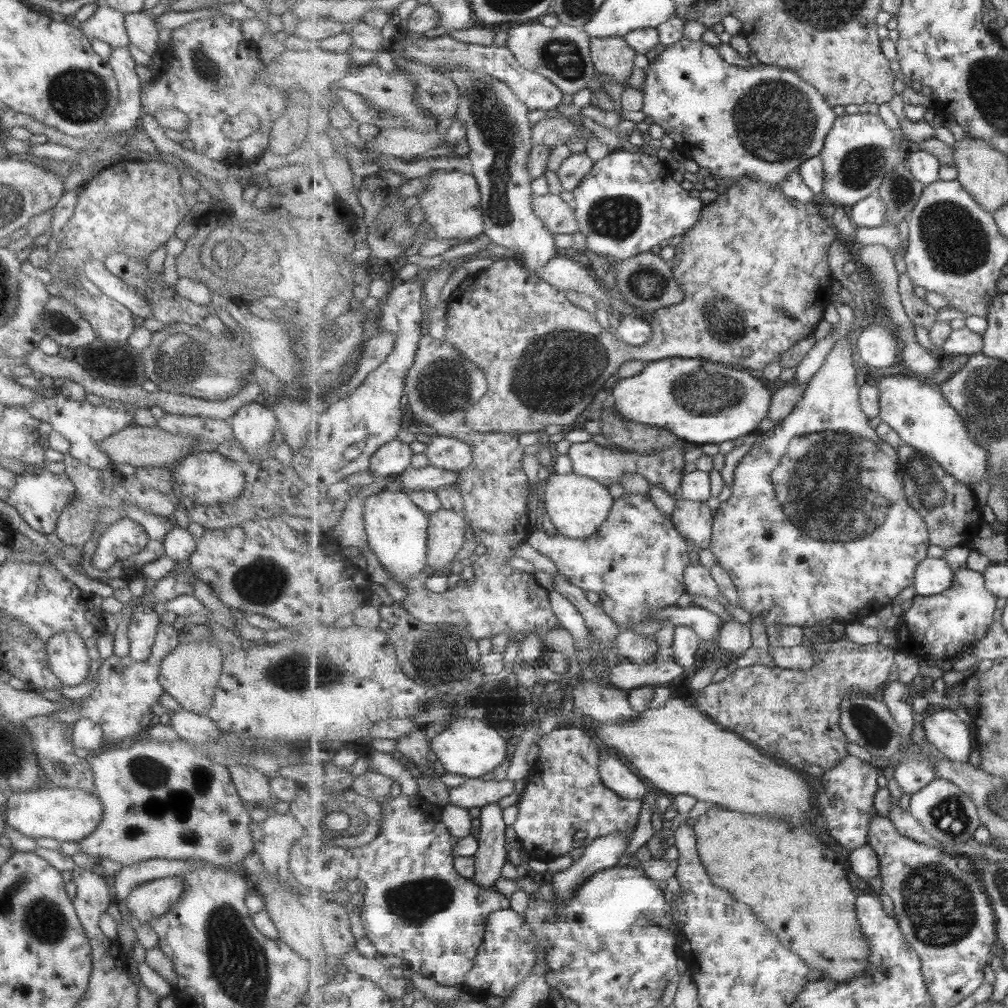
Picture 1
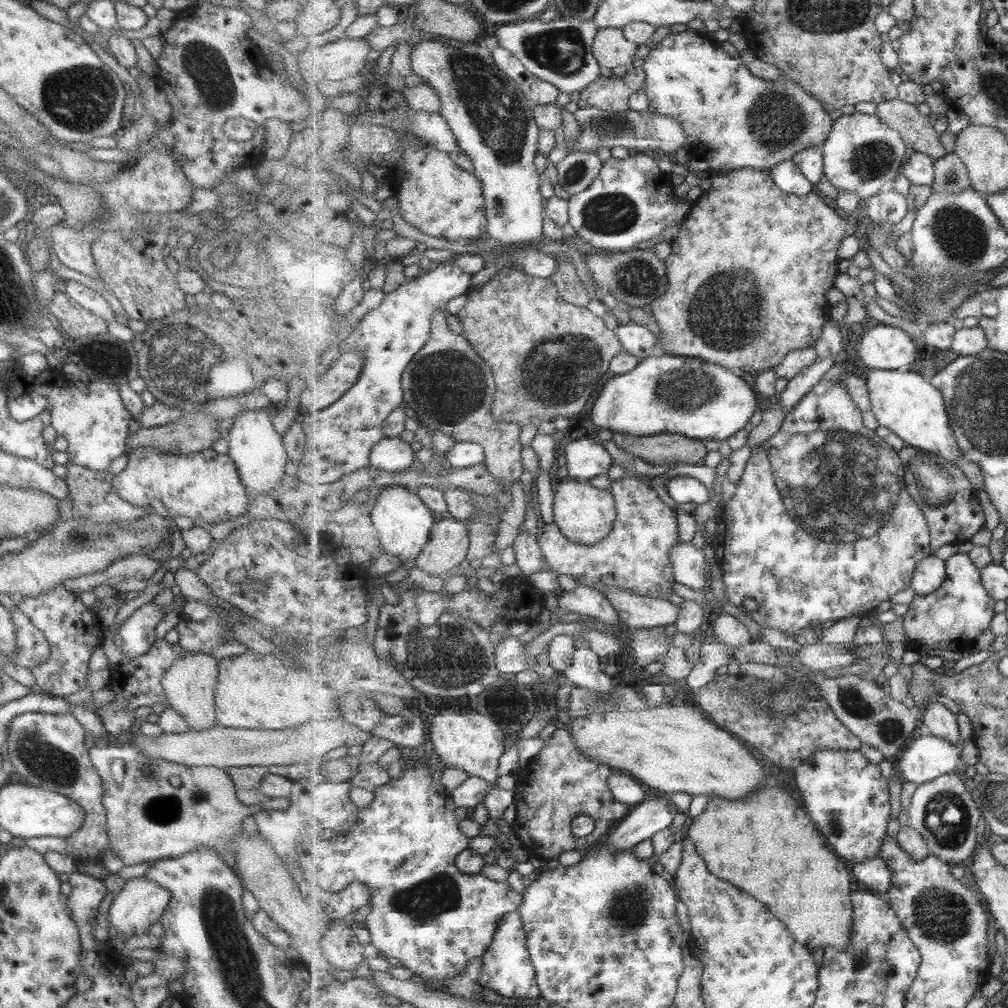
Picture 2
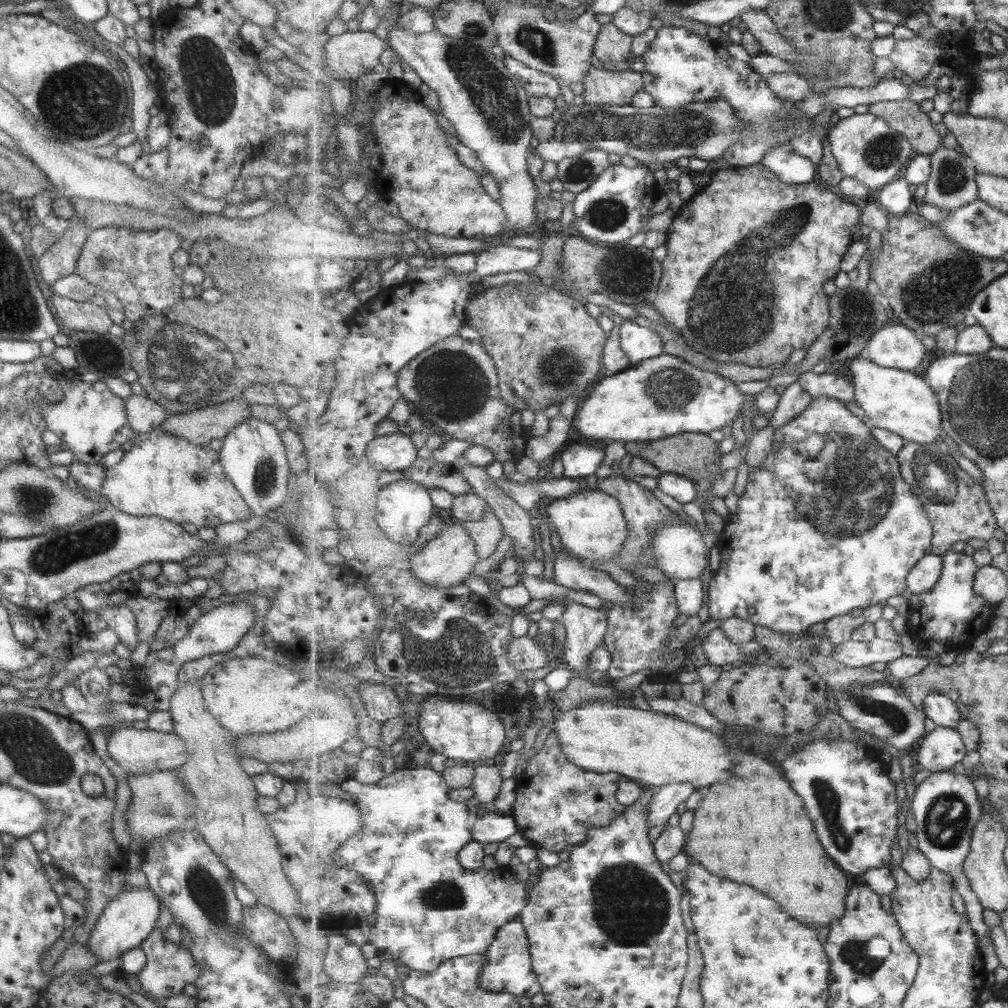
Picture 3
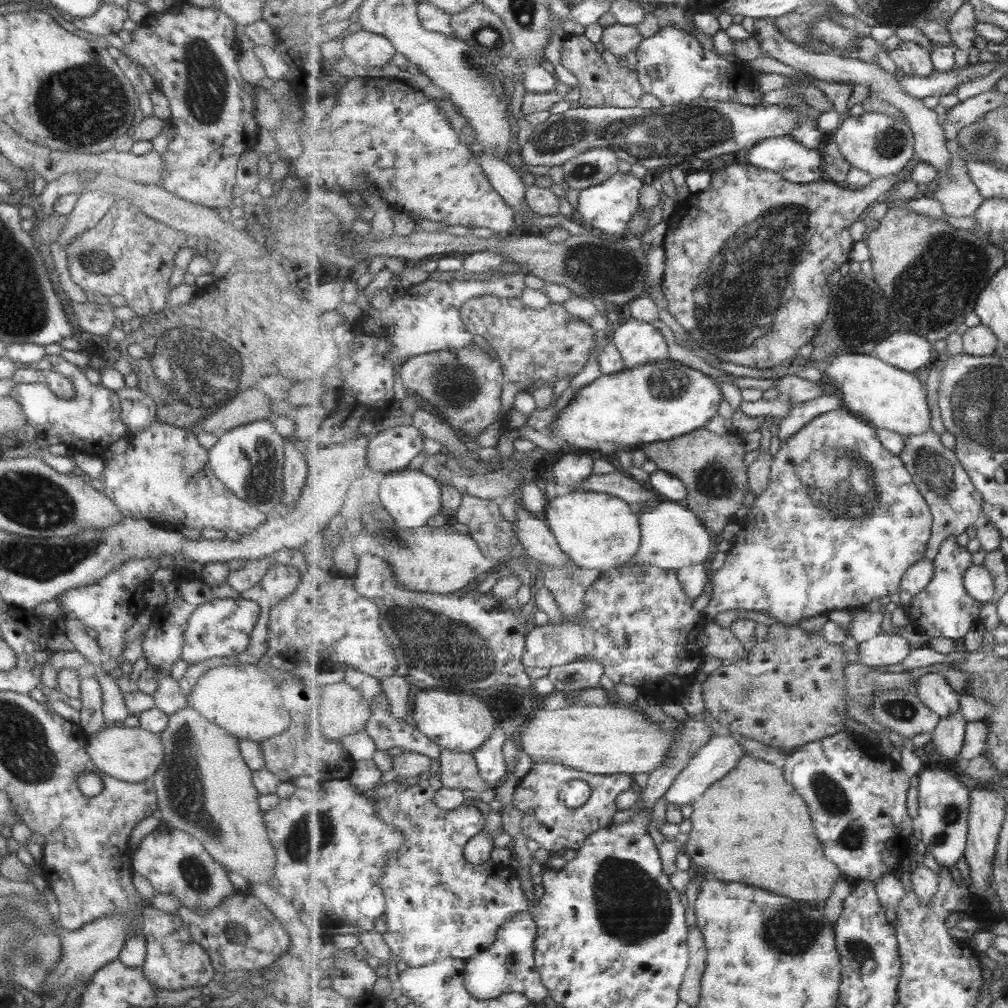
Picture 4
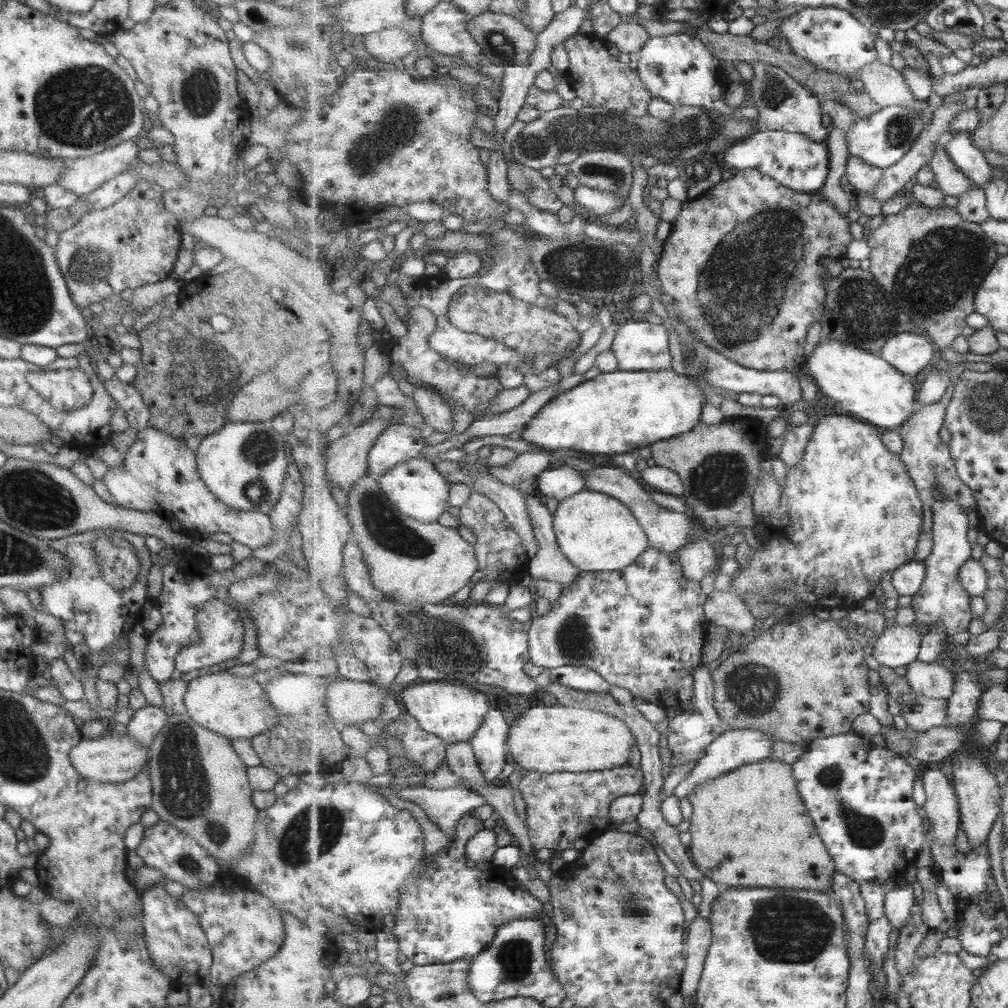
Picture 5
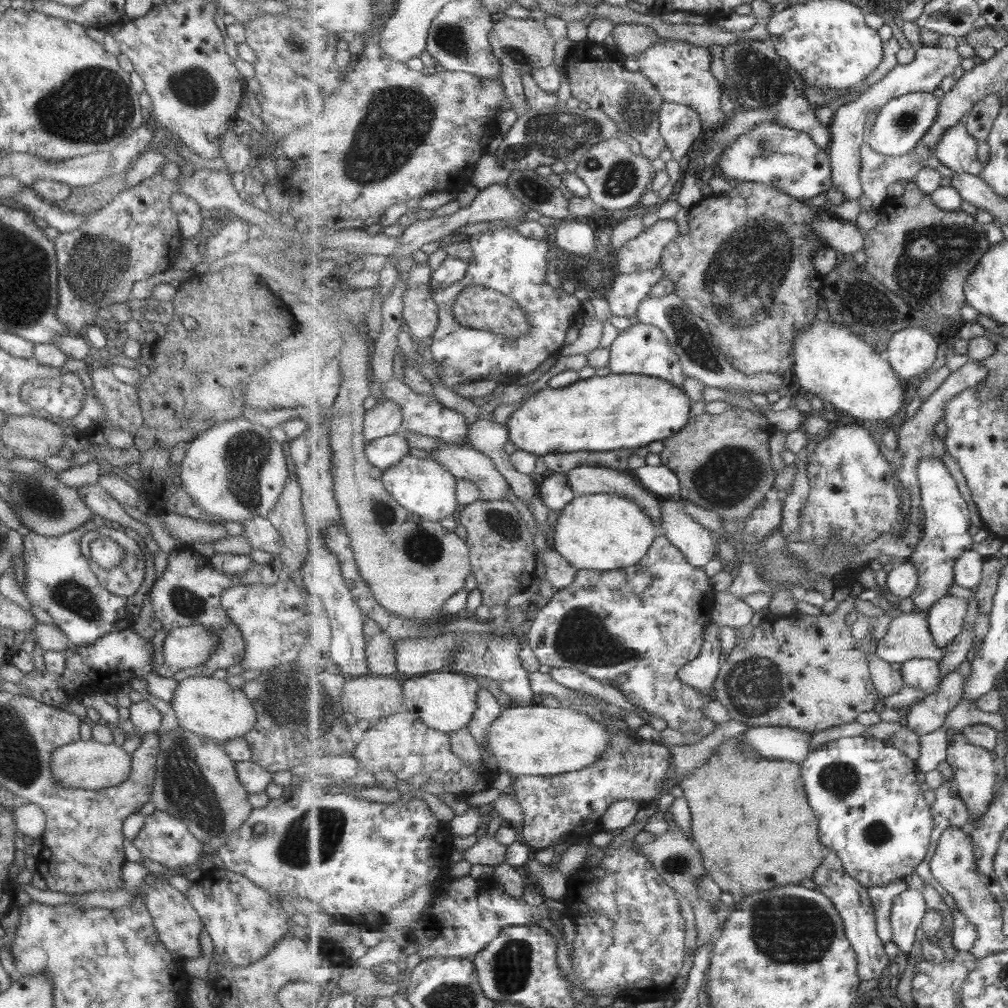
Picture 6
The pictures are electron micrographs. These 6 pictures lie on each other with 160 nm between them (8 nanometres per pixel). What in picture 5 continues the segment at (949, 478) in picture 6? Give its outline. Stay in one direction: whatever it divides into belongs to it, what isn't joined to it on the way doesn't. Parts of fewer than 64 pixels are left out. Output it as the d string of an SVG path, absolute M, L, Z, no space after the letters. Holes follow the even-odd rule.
M939 497L933 504L934 547L924 560L928 575L921 590L912 597L911 606L916 612L916 624L941 623L947 629L947 636L967 632L971 618L975 616L969 604L971 595L960 581L961 567L970 559L974 544L969 542L969 516L964 508L949 497Z

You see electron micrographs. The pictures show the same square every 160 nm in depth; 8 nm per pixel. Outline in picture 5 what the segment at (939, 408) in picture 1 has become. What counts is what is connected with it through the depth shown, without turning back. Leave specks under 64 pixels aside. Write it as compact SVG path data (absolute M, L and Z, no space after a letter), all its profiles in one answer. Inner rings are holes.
M827 340L814 348L802 368L818 384L818 390L838 402L849 416L875 425L882 431L898 430L919 408L913 379L897 370L880 353Z

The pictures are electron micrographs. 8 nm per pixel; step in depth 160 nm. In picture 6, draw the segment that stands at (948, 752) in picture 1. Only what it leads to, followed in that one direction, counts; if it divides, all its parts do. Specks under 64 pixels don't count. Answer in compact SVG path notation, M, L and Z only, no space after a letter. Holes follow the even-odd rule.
M929 658L909 660L902 665L900 672L905 686L921 689L929 694L941 690L943 681L941 666L935 660Z

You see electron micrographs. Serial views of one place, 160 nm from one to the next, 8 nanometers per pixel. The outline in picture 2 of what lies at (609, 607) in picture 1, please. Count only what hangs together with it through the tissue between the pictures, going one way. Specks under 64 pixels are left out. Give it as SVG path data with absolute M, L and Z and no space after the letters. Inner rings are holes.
M625 475L620 480L614 480L610 484L610 491L616 497L618 510L614 531L608 538L593 546L577 544L576 541L569 540L555 522L543 524L543 532L537 542L539 542L539 547L544 552L547 568L541 570L541 572L528 575L528 582L534 588L539 588L544 593L556 590L560 587L557 577L565 574L571 575L578 584L595 588L597 585L611 585L612 587L630 590L638 595L664 599L667 599L669 594L673 594L673 583L676 582L676 579L671 552L672 548L676 547L676 544L680 541L679 520L677 520L676 510L669 508L650 485L643 483L636 476Z

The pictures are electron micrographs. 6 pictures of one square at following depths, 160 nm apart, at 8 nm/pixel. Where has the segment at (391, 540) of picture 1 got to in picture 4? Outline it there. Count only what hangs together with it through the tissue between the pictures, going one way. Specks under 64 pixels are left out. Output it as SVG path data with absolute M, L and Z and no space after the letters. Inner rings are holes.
M403 469L387 474L380 482L379 497L381 504L393 515L395 524L401 528L421 528L441 513L442 484L425 472L415 469Z

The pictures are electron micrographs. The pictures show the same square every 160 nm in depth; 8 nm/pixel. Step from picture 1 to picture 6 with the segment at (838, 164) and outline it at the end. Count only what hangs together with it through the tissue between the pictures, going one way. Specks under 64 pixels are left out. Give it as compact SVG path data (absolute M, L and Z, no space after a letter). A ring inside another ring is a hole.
M921 91L893 99L881 108L867 143L875 149L877 154L895 157L909 155L936 123L941 103L942 97L938 98L935 94Z

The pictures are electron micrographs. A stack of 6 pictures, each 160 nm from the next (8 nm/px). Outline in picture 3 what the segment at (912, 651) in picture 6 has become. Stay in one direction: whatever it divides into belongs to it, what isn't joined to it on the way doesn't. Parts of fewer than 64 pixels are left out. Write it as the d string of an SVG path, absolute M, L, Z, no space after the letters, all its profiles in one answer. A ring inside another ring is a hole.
M875 637L871 642L851 640L835 646L831 658L849 668L870 667L883 663L886 666L893 660L903 657L903 644L895 638Z

